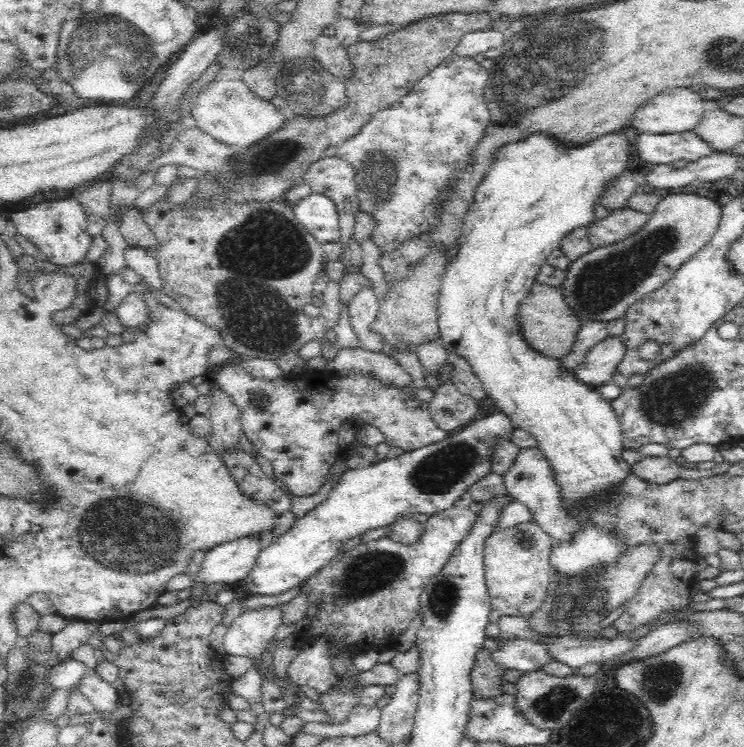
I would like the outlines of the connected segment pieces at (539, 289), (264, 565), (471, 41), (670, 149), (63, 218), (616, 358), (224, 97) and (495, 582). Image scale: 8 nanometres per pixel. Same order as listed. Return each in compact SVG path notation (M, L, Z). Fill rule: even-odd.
M535 282L530 292L516 304L516 308L520 335L532 350L557 360L572 348L574 338L582 325L564 303L560 287Z
M496 411L472 421L440 442L424 445L410 452L404 451L397 457L386 458L374 464L364 464L358 469L342 473L325 501L316 505L303 518L296 519L292 527L274 542L262 546L252 570L241 581L246 595L276 596L302 584L320 568L324 568L324 565L339 552L344 542L362 535L367 530L392 524L396 514L420 513L431 516L450 508L468 490L468 487L491 472L490 456L494 444L498 442L500 436L509 438L512 426L508 416L502 411Z
M488 28L484 32L468 32L458 40L456 48L452 50L452 55L464 58L482 54L492 48L500 49L507 36L508 33L496 32L494 28Z
M694 131L676 133L631 133L631 152L650 164L672 164L678 160L697 161L712 155L708 146Z
M60 198L60 200L52 200L52 202L40 202L40 204L26 206L22 212L12 214L12 223L19 234L22 234L28 242L38 248L40 257L43 257L44 260L57 266L73 266L86 263L85 257L92 247L93 238L86 231L87 217L78 200Z
M608 336L588 351L584 362L572 370L572 373L576 380L584 384L607 384L612 374L616 373L624 352L624 343L620 336Z
M239 78L210 82L206 92L194 96L191 114L202 132L235 148L246 148L268 136L268 132L276 132L289 117L286 111L276 108L270 101L254 97Z
M534 520L488 536L483 563L492 609L501 610L506 616L526 616L540 608L552 577L549 558L553 544L554 539Z

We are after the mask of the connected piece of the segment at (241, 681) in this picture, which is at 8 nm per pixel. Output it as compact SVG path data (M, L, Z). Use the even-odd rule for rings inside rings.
M252 666L248 672L232 682L231 691L238 696L242 696L248 702L251 709L258 715L259 723L266 726L269 724L269 718L262 705L261 686L262 678L260 678L258 670Z

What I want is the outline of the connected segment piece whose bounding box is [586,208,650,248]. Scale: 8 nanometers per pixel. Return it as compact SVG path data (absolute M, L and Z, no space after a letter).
M617 209L602 220L594 218L587 226L588 239L594 248L615 244L630 237L640 226L646 224L650 216L636 210Z

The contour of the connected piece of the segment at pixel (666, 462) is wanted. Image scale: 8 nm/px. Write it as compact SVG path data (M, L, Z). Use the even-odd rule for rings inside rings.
M643 456L640 462L632 465L633 473L648 485L668 484L679 478L679 467L669 456L649 457Z

